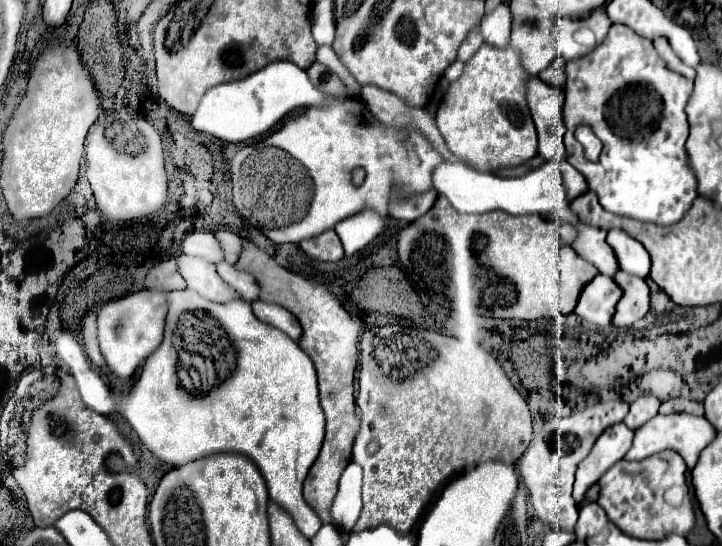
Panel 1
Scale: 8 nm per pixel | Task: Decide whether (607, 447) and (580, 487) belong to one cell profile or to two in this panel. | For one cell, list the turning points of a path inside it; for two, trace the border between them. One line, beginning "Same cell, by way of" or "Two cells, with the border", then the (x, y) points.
Same cell, by way of (591, 465)

